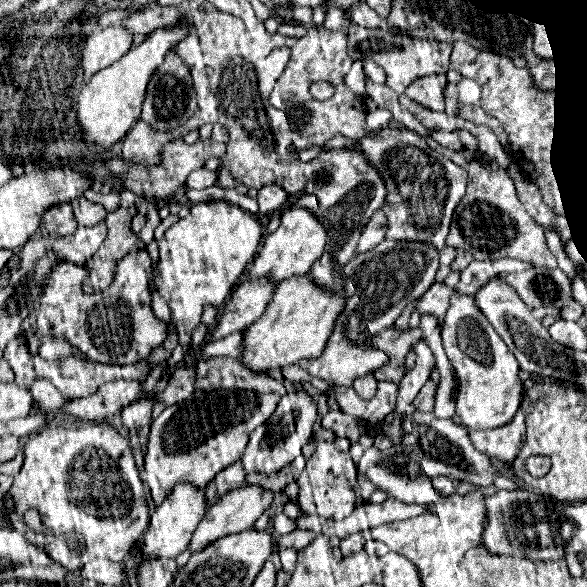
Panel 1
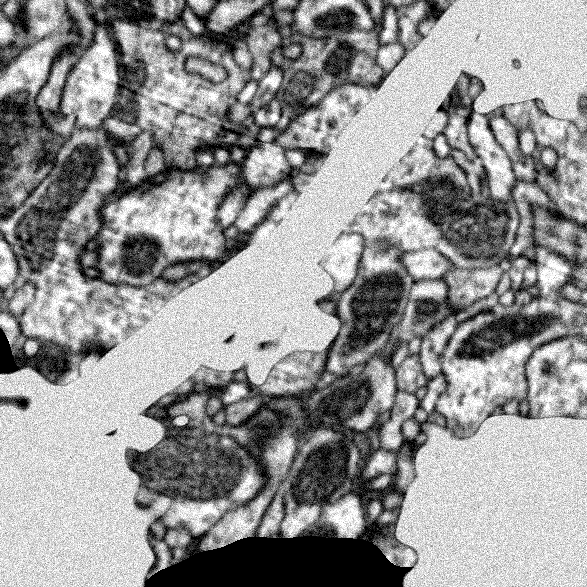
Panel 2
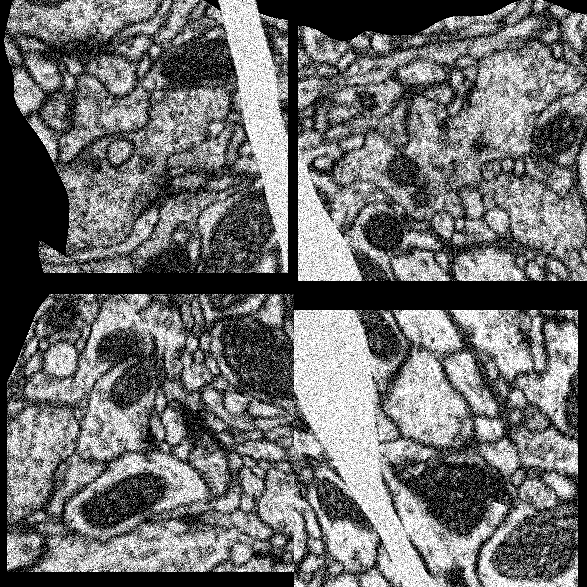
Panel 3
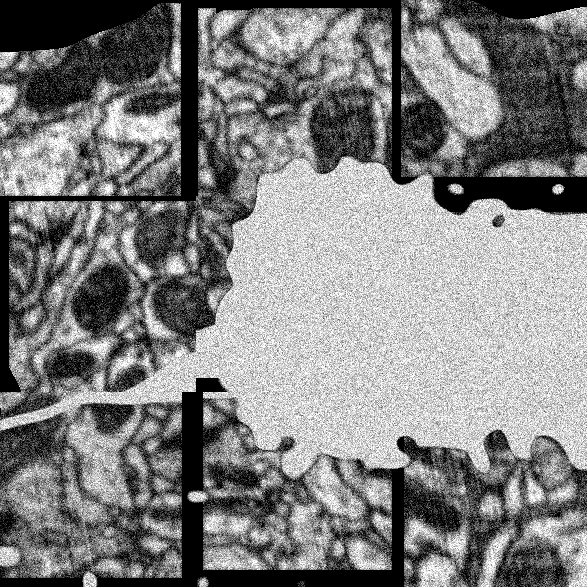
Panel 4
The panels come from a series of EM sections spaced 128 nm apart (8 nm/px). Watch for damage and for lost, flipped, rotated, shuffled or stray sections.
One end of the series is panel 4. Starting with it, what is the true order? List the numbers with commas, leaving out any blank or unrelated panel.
4, 1, 3, 2

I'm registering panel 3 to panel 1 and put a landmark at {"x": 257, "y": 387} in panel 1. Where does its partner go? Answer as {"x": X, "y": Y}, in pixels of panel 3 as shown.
{"x": 422, "y": 450}

